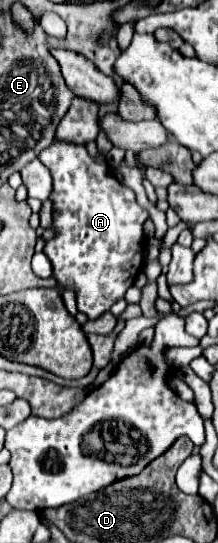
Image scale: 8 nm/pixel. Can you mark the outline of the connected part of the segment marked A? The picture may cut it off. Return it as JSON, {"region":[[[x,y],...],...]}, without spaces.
{"region":[[[52,142],[46,150],[38,154],[38,158],[46,168],[50,168],[50,174],[54,178],[54,190],[50,198],[54,200],[54,230],[58,232],[56,238],[46,242],[44,254],[52,262],[58,286],[74,290],[78,300],[78,310],[84,312],[90,320],[94,320],[102,312],[110,310],[110,306],[116,300],[124,298],[136,274],[142,270],[144,266],[142,224],[148,218],[148,212],[144,212],[138,206],[134,192],[124,184],[120,184],[106,168],[106,164],[98,164],[92,160],[92,156],[86,152],[84,146]]]}

